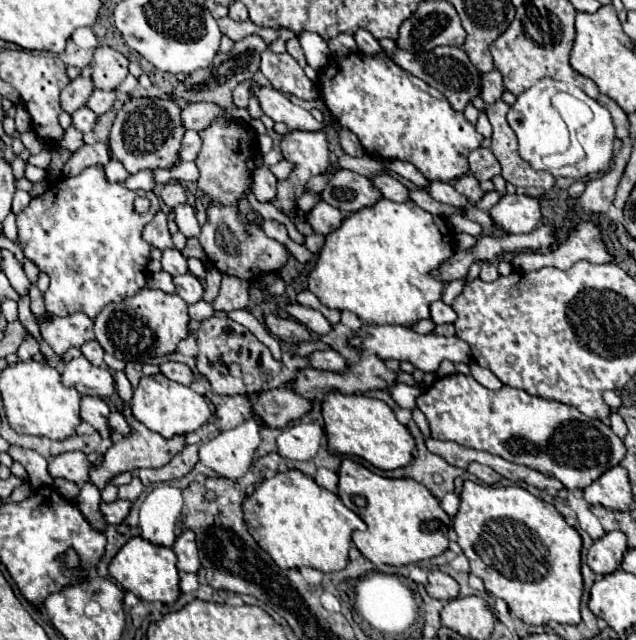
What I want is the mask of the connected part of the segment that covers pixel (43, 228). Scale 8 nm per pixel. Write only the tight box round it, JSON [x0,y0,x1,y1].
[16,168,160,318]

